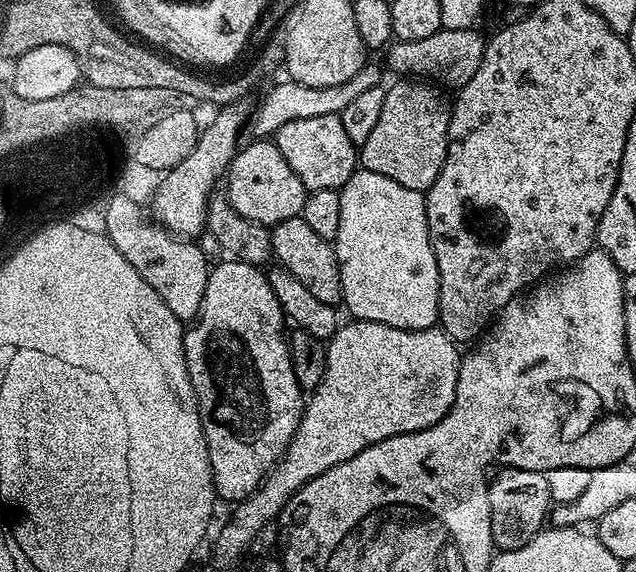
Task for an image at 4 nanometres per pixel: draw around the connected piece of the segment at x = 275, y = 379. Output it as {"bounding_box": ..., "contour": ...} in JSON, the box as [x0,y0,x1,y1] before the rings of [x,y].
{"bounding_box":[185,261,306,504],"contour":[[[224,261],[210,269],[201,311],[185,330],[185,363],[207,440],[213,489],[220,501],[222,498],[228,504],[236,504],[250,498],[260,488],[261,481],[285,454],[299,428],[306,399],[299,380],[295,380],[295,368],[291,368],[285,311],[271,288],[266,271],[246,262]]]}

